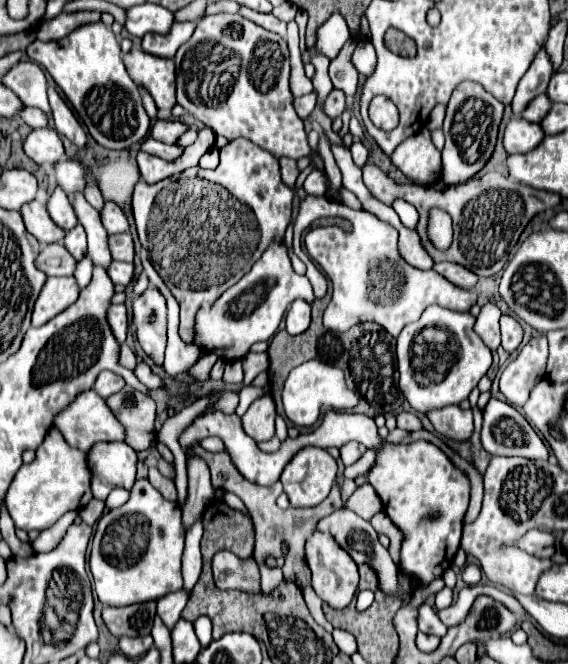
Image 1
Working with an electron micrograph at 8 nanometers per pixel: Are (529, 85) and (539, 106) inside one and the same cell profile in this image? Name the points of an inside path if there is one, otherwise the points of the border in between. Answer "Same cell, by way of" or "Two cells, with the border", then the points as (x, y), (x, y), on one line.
Two cells, with the border (521, 119), (521, 113), (524, 112), (525, 107), (528, 107), (529, 101), (534, 100), (540, 94), (545, 94)

